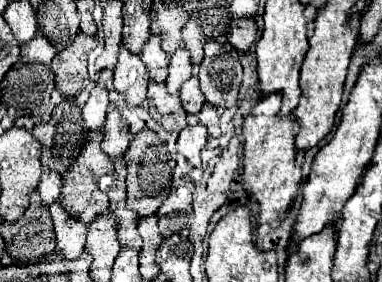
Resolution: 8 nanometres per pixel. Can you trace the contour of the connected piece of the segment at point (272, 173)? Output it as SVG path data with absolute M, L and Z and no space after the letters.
M270 94L260 98L242 126L242 136L244 136L242 186L250 196L258 200L259 224L277 224L290 208L292 200L296 198L298 186L302 182L302 172L296 164L296 148L294 148L298 124L292 122L292 116L278 114L280 100L282 100L280 94Z

